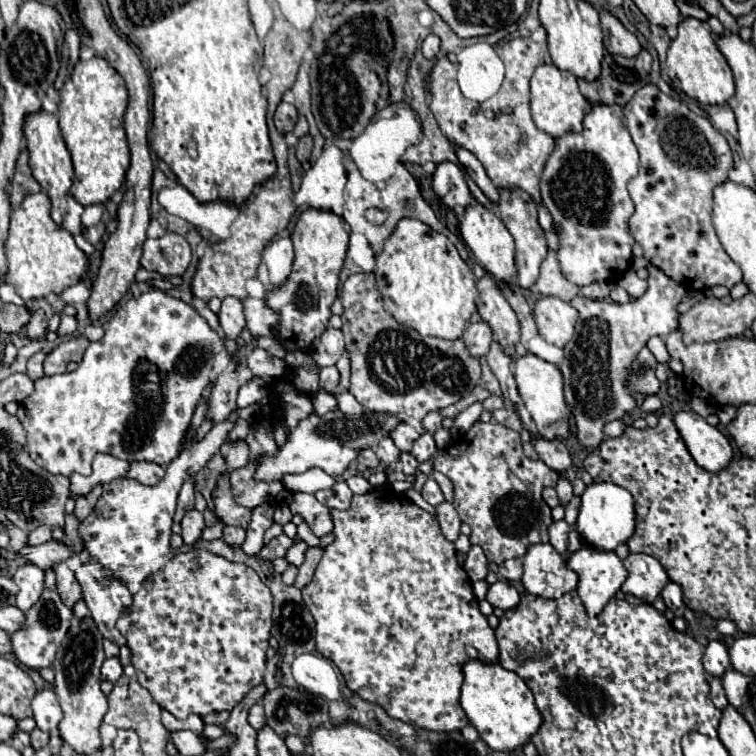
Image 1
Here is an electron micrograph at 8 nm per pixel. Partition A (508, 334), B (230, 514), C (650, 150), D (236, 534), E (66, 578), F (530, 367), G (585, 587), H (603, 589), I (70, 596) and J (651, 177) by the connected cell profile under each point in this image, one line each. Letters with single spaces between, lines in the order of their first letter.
A
B
C J
D
E I
F
G H

